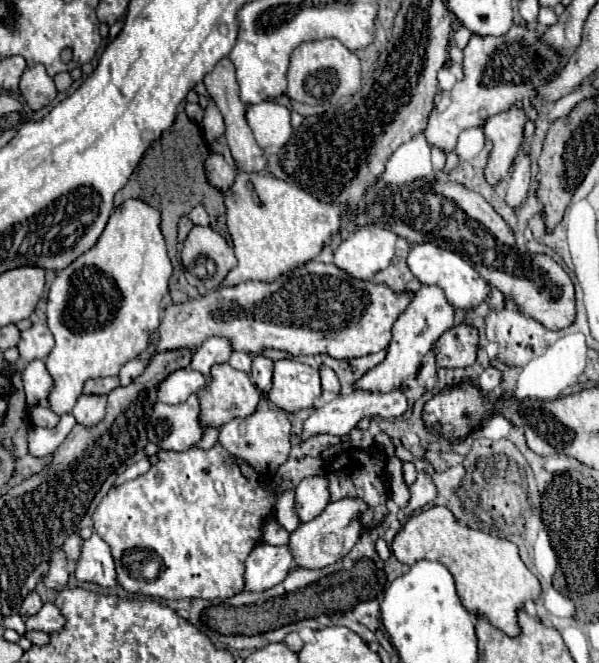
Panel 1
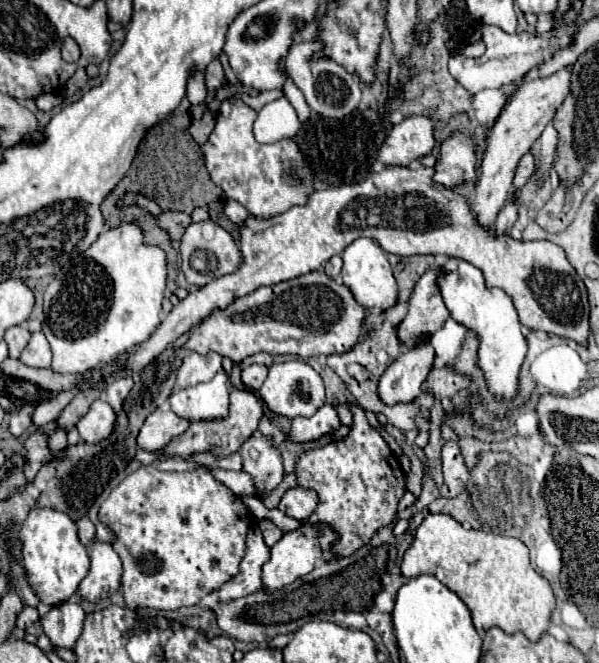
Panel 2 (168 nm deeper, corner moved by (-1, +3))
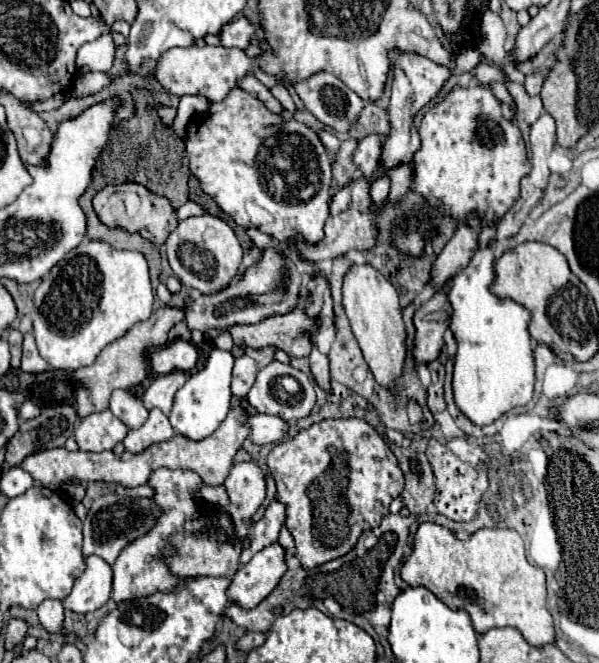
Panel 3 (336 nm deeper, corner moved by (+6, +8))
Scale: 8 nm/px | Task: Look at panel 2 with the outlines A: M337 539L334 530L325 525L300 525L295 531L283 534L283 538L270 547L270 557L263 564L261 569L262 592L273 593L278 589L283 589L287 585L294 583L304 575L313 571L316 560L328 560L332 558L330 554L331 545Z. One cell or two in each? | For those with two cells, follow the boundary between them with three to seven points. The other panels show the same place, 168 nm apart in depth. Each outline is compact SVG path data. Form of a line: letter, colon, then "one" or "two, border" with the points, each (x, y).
A: one

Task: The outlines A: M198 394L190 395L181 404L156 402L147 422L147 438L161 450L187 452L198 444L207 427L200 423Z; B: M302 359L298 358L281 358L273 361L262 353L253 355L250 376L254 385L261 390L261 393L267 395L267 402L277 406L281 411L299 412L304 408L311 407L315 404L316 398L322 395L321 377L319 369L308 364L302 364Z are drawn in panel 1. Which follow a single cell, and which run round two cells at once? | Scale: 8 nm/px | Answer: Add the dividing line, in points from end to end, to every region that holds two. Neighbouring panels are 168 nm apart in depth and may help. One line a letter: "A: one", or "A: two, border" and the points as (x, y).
A: one
B: two, border (274, 361), (272, 385), (267, 394)

